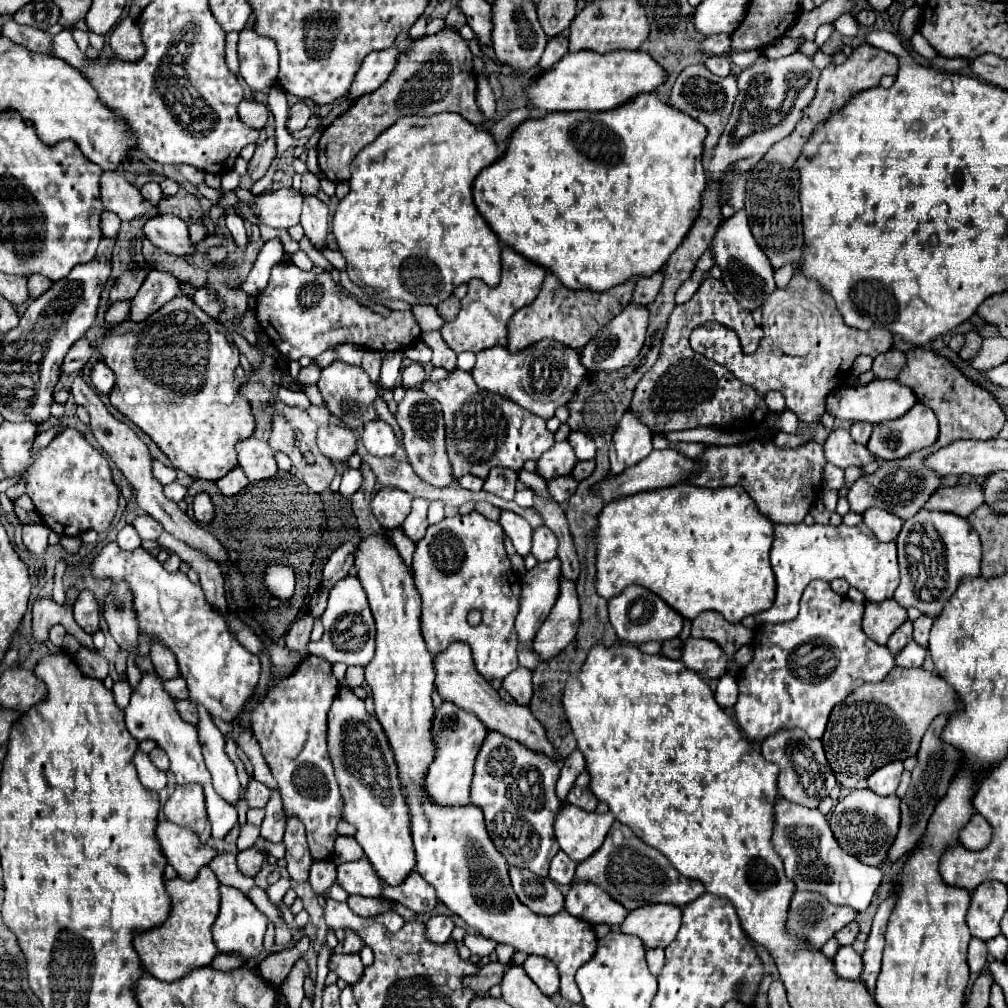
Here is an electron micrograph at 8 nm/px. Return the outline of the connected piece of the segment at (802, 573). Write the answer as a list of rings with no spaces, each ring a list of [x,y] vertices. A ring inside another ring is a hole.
[[[804,522],[776,524],[770,560],[776,576],[776,598],[768,610],[758,612],[754,616],[756,626],[782,624],[796,618],[798,600],[804,588],[816,578],[826,582],[844,578],[850,586],[866,594],[868,602],[882,602],[892,598],[900,580],[898,562],[896,562],[896,544],[878,542],[876,536],[864,524],[858,524],[858,526],[846,526],[846,524],[806,526]]]

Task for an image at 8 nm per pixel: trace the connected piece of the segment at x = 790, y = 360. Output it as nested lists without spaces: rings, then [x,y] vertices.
[[[796,270],[786,288],[778,288],[774,292],[780,294],[772,294],[762,308],[764,338],[754,354],[744,354],[736,332],[718,322],[706,322],[694,328],[690,346],[698,354],[728,368],[738,380],[754,388],[758,394],[766,394],[770,390],[782,392],[788,410],[796,412],[806,424],[816,422],[824,414],[826,396],[844,384],[856,356],[866,354],[874,358],[884,354],[892,346],[892,334],[886,330],[864,332],[846,326],[834,306],[834,300],[822,290],[822,286],[808,280],[800,270]]]

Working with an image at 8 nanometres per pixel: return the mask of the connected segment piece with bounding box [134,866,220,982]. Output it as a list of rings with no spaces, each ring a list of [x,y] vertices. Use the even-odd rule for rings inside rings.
[[[206,866],[200,868],[200,874],[192,882],[184,882],[180,878],[166,882],[166,892],[172,902],[166,922],[150,928],[148,932],[134,934],[134,948],[140,956],[142,968],[148,974],[156,976],[158,980],[172,982],[182,978],[188,970],[208,966],[212,962],[212,958],[218,954],[210,934],[210,926],[216,920],[220,904],[218,886],[220,882],[216,874]]]

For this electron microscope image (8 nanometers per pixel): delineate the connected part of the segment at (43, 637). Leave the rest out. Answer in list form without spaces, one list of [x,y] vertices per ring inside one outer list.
[[[50,596],[38,598],[34,602],[34,606],[32,606],[32,614],[34,614],[32,630],[34,630],[34,638],[38,642],[46,642],[48,640],[48,630],[54,624],[62,624],[68,630],[68,634],[72,634],[82,646],[94,648],[92,638],[76,624],[76,620],[72,618],[72,612],[66,610],[66,608],[62,608],[60,604],[56,604]]]

